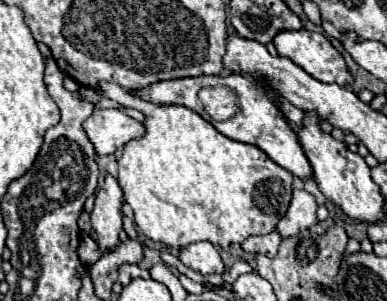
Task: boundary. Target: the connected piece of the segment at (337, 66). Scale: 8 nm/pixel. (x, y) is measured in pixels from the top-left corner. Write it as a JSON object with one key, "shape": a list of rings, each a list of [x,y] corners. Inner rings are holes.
{"shape":[[[308,30],[280,32],[272,42],[280,56],[290,58],[320,82],[334,82],[338,86],[348,86],[352,82],[344,58],[324,34]]]}

